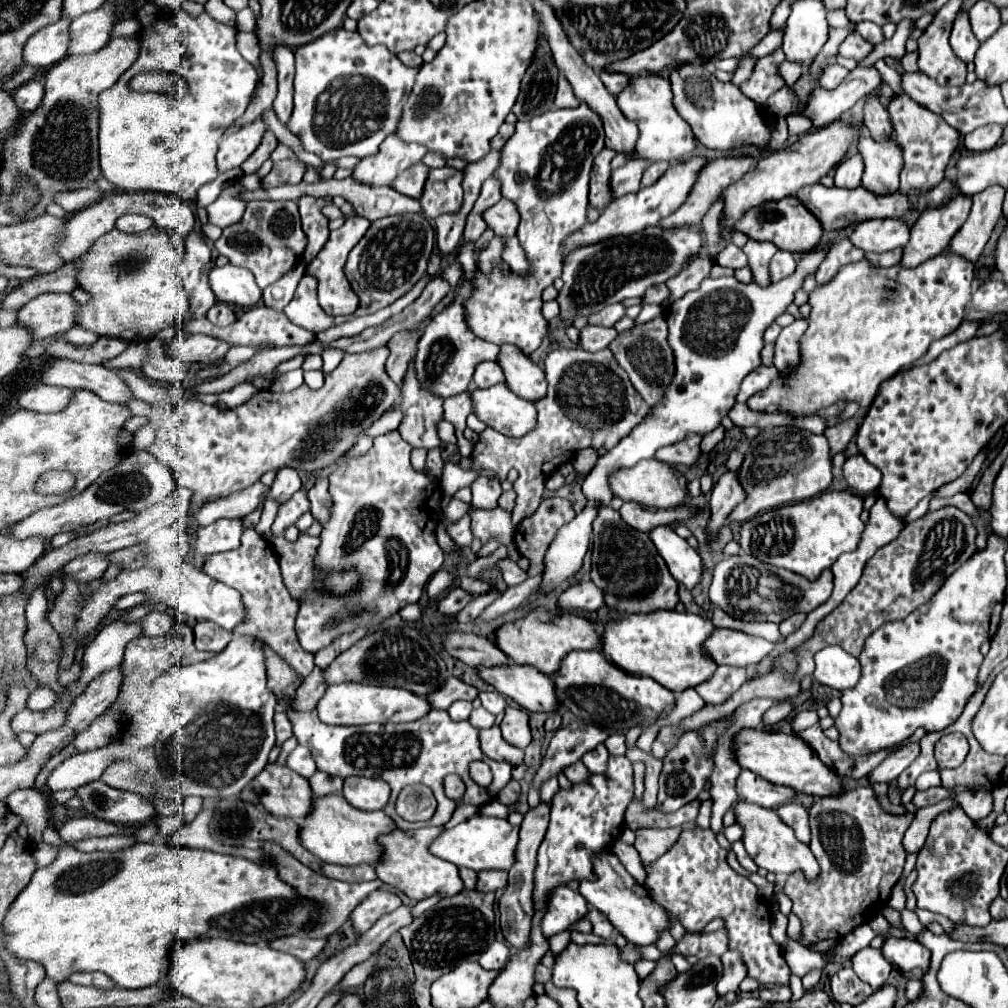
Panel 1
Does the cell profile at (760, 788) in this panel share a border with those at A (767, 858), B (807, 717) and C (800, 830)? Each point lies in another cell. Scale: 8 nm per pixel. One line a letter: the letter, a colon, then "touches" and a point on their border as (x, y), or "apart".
A: touches (757, 804)
B: apart
C: touches (783, 804)

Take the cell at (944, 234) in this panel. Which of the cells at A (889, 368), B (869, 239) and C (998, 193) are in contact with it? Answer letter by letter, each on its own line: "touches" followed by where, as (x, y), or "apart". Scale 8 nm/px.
A: touches (921, 262)
B: touches (909, 236)
C: touches (961, 224)

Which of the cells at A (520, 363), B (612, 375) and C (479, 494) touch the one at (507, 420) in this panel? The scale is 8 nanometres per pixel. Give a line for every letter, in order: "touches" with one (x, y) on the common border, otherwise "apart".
A: touches (517, 394)
B: touches (522, 435)
C: apart

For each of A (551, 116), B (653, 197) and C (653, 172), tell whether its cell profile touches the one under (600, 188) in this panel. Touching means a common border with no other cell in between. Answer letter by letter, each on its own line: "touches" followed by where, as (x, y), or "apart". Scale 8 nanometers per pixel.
A: touches (589, 177)
B: touches (607, 204)
C: apart

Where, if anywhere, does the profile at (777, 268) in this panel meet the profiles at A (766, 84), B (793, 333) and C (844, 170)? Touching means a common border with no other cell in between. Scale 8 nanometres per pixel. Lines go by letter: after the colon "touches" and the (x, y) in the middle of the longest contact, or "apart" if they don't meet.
A: apart
B: apart
C: apart

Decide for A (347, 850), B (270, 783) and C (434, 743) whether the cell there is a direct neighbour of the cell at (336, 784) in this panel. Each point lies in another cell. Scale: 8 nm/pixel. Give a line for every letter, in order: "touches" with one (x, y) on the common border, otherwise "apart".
A: touches (327, 794)
B: touches (311, 788)
C: touches (330, 774)

